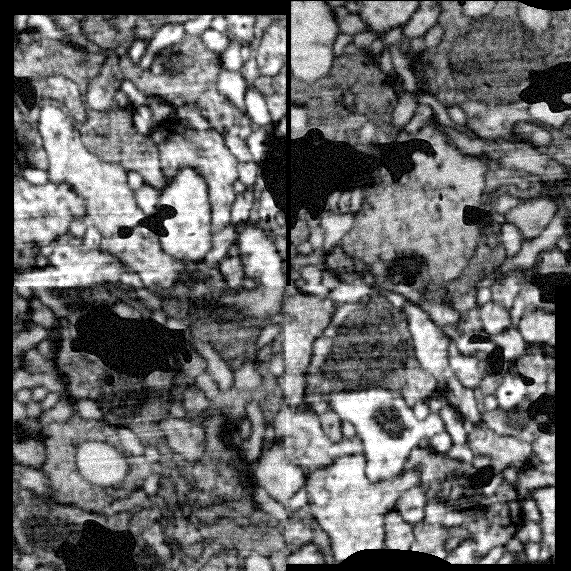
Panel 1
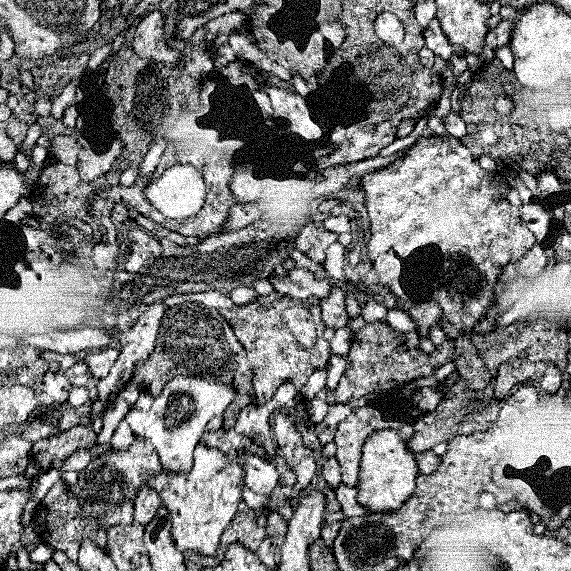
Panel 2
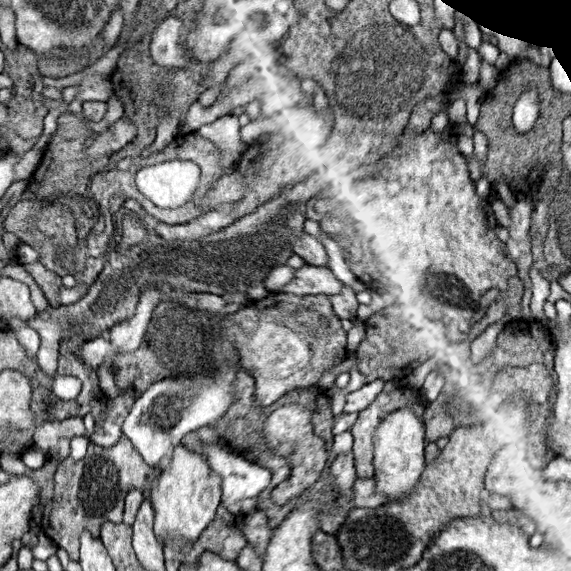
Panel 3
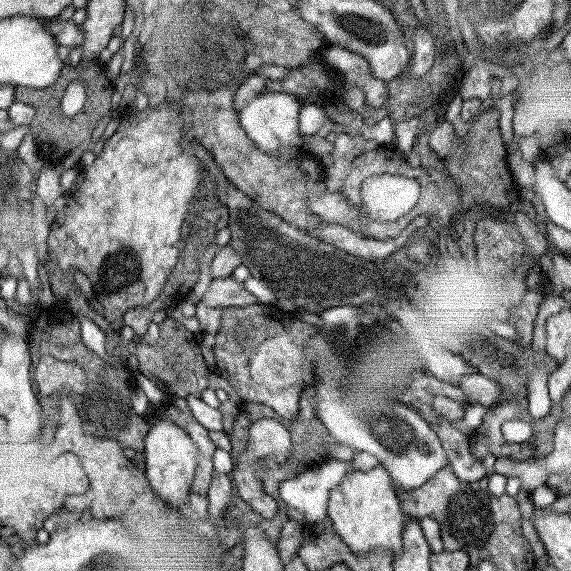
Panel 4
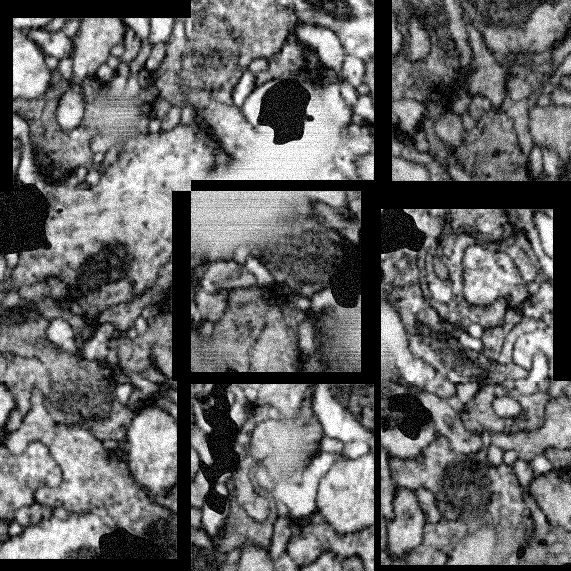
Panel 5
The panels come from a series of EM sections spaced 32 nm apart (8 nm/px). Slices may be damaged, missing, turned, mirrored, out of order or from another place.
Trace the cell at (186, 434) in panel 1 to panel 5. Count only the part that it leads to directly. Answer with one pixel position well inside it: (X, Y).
(450, 128)

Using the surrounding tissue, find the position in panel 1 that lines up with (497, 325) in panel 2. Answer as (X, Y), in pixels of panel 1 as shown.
(79, 46)

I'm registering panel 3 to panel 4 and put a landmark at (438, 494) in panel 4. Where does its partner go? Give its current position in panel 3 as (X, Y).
(127, 464)

